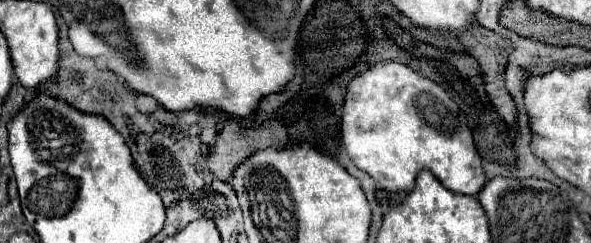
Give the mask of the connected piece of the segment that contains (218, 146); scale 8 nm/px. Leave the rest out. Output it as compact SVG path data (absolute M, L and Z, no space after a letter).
M275 119L263 121L261 127L255 127L255 129L243 129L243 127L239 127L235 121L231 121L231 123L227 123L227 125L223 127L223 131L217 135L217 143L209 149L207 165L209 165L211 173L213 173L215 177L219 177L219 181L225 181L225 183L227 183L227 181L233 177L235 169L237 169L247 157L251 157L255 151L259 151L259 149L269 149L269 147L273 147L273 149L285 149L287 143L289 143L287 129L285 129L279 121L275 121Z

